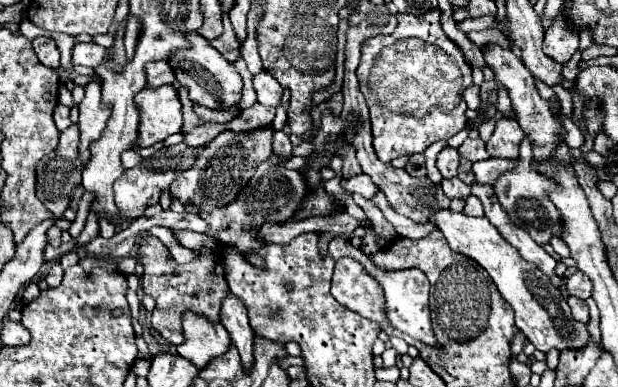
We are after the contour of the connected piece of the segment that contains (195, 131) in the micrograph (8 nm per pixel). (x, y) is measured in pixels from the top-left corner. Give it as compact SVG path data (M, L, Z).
M185 86L178 88L180 101L182 104L183 128L181 132L185 132L185 142L187 146L199 146L199 144L207 144L211 142L217 134L221 134L225 130L223 124L205 124L197 120L197 114L193 112L193 102L189 99L188 89Z

